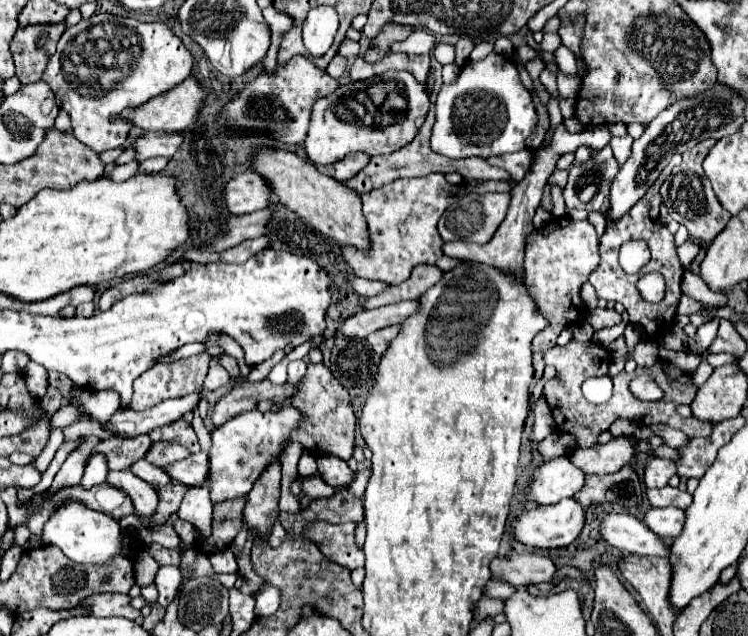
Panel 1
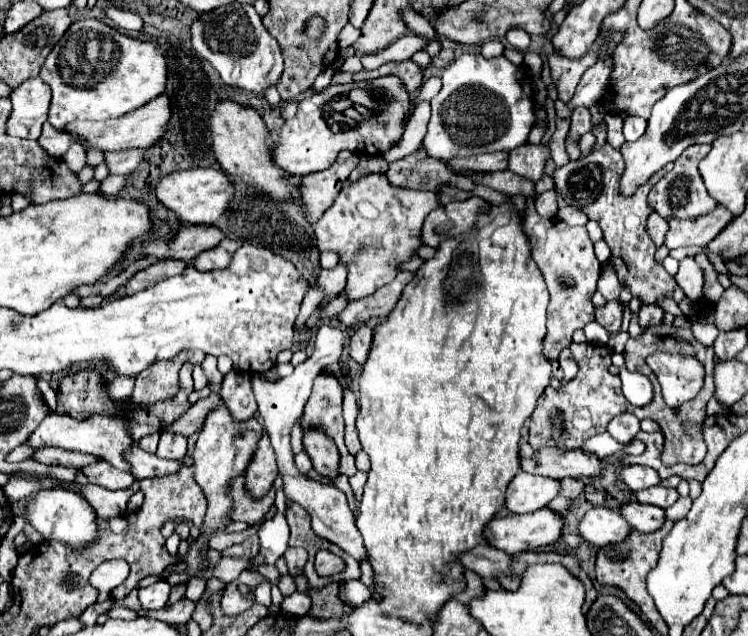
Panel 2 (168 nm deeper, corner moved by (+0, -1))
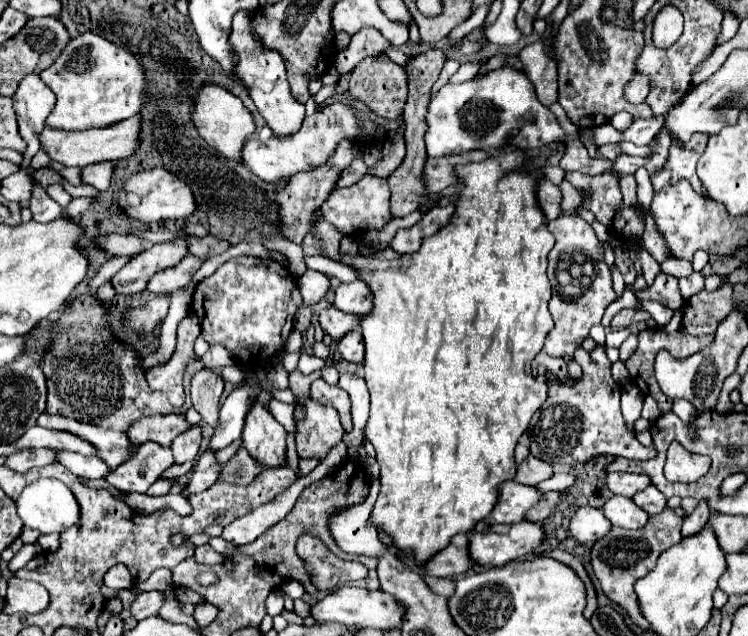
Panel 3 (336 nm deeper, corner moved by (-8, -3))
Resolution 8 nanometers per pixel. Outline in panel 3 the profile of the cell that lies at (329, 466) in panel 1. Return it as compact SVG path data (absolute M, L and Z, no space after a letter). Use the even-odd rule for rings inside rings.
M307 400L305 408L305 420L297 422L297 452L301 458L323 460L329 450L343 440L345 430L339 422L339 412L315 400Z

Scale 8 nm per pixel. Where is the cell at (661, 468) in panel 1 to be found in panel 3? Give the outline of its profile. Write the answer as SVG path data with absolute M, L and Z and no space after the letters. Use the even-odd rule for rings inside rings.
M611 472L607 476L607 486L613 494L621 494L627 498L633 498L639 490L647 488L651 484L651 478L647 474L619 474Z

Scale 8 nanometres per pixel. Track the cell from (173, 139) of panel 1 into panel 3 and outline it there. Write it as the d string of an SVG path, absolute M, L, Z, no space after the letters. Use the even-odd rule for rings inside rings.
M113 162L91 164L91 166L85 166L83 168L83 182L93 184L99 190L109 190L113 172L115 172L115 164Z

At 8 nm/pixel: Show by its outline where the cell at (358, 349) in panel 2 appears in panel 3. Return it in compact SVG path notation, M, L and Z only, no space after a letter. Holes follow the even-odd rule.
M359 330L343 336L343 340L339 342L337 348L341 352L341 358L345 358L347 362L361 364L365 360L365 342L363 342L363 334Z

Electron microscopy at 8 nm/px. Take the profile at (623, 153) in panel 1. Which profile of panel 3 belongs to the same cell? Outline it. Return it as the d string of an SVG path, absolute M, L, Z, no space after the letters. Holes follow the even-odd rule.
M619 112L619 114L615 114L615 116L611 118L609 124L611 124L615 130L625 132L625 130L631 126L631 122L633 122L633 118L631 118L627 112Z

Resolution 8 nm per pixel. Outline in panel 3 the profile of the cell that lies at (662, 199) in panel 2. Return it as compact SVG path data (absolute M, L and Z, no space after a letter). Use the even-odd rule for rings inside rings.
M693 136L687 144L683 144L679 148L675 148L675 144L671 144L667 168L659 176L651 178L655 192L659 192L661 188L667 188L671 184L677 184L681 180L687 180L697 194L707 194L695 172L697 160L701 158L701 154L707 148L707 138L709 136Z

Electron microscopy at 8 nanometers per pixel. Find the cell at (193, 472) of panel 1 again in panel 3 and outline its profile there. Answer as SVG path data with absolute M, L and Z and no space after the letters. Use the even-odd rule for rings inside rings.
M43 412L37 420L39 426L45 428L57 428L57 430L67 430L73 432L77 436L83 436L87 442L95 444L95 448L99 448L99 458L103 462L107 462L109 468L119 468L121 464L125 464L131 456L135 456L135 452L139 450L125 432L115 432L115 430L107 430L107 428L97 428L95 424L83 424L77 422L73 418L63 418L59 414L47 414Z

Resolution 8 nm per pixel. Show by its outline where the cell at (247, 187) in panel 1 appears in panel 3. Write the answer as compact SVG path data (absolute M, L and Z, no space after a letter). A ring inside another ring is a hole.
M153 168L135 174L131 180L125 182L119 194L119 206L131 216L141 222L159 222L159 220L177 220L189 218L197 212L197 200L191 192L191 186L181 180L177 174L169 172L167 168Z

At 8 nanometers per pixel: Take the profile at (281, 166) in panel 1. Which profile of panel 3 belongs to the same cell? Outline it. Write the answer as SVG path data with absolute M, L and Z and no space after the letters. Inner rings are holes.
M209 84L209 86L201 88L195 110L193 110L193 122L195 122L201 138L213 150L217 150L227 160L233 160L233 162L241 162L241 154L247 144L247 134L255 132L253 114L243 106L243 102L237 96L233 96L229 90L217 86L217 84Z

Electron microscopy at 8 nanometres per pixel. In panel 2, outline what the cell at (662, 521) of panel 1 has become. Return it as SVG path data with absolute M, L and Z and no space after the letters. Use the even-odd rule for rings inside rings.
M627 502L619 506L619 514L639 532L655 532L665 522L665 512L657 506Z

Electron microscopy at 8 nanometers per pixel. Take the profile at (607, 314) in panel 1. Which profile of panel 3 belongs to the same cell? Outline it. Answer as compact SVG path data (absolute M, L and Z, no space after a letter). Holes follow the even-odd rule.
M623 308L613 320L611 320L611 328L613 330L621 330L633 322L639 322L639 320L649 320L651 316L645 312L645 310L631 310L631 308Z

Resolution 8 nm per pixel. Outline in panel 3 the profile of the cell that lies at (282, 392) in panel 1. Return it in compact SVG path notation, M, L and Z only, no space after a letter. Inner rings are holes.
M169 414L169 416L149 416L143 420L137 420L129 430L127 436L139 446L147 440L155 440L163 446L169 446L173 438L185 430L189 430L191 424L187 422L185 414Z

